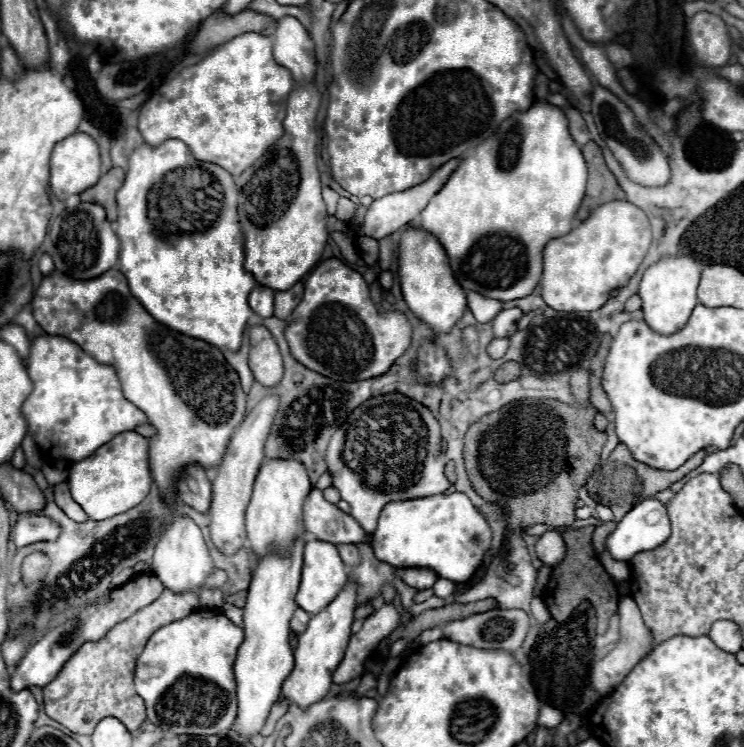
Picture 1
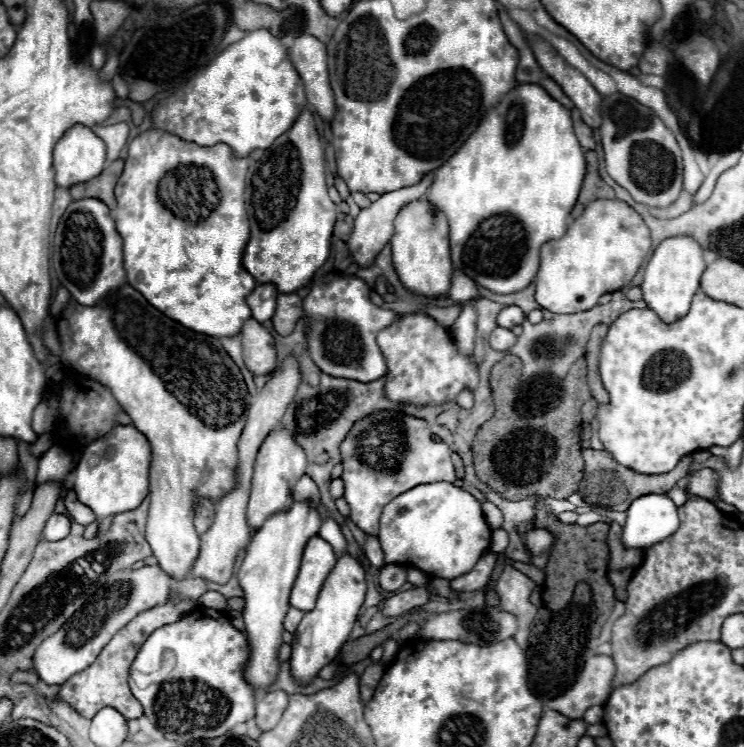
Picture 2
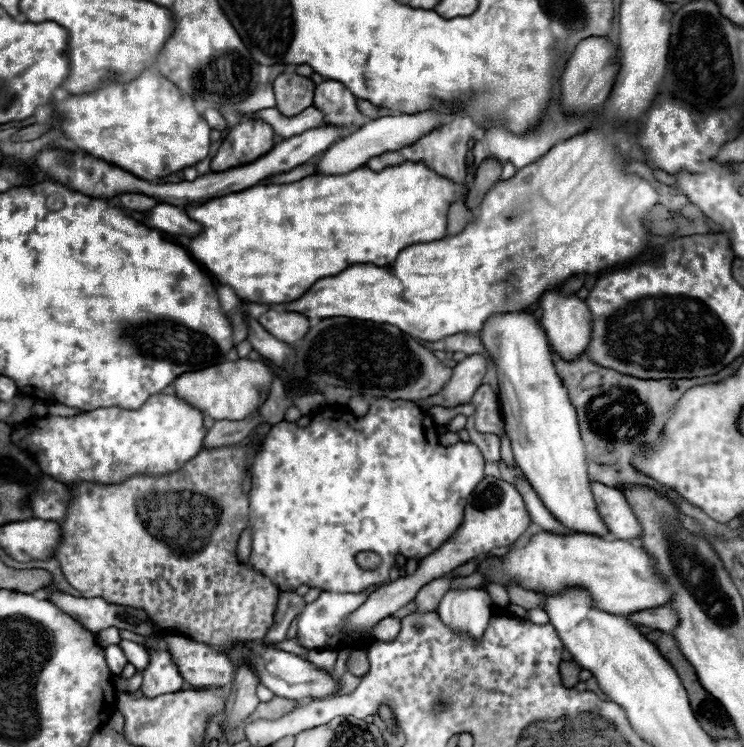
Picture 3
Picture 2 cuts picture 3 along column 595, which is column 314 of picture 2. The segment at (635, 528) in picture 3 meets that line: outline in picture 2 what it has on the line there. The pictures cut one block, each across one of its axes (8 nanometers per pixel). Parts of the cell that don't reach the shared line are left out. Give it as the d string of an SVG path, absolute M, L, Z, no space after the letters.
M306 474L296 482L292 496L294 496L294 500L310 500L310 498L312 498L314 502L320 504L320 492L318 492L318 486L316 486L314 480L312 480L310 476L306 476Z

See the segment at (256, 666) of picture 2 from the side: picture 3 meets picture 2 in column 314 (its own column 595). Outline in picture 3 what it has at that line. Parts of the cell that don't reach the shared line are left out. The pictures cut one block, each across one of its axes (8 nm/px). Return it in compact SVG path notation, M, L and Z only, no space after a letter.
M528 308L516 310L516 312L502 312L502 314L492 314L484 324L482 330L478 332L480 344L484 346L484 352L492 358L494 370L498 376L498 400L502 406L504 414L504 430L510 438L514 460L518 468L524 472L544 506L568 528L606 538L608 530L604 522L598 516L596 502L590 492L590 482L588 482L588 466L586 466L586 450L584 442L580 436L580 426L578 426L578 416L576 410L566 394L566 386L562 386L562 380L558 378L558 372L552 362L552 348L546 336L546 330L542 322L528 312Z

